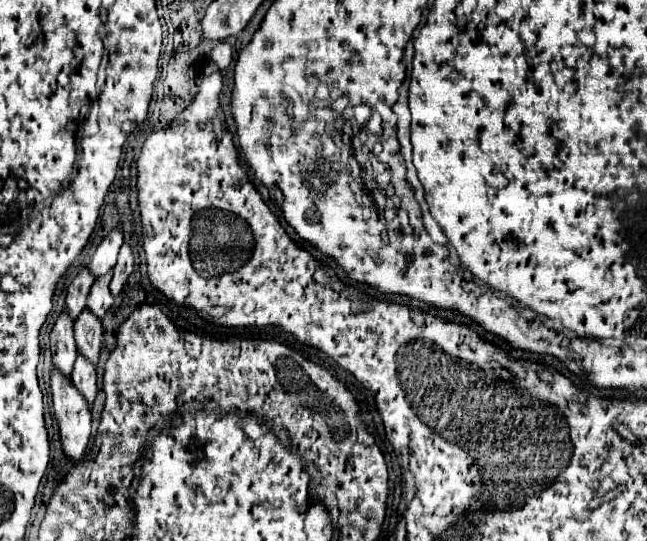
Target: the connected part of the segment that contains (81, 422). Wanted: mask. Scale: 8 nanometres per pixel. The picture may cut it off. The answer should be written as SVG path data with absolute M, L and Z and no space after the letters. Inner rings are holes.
M56 369L50 373L54 417L60 427L60 441L70 463L82 461L90 439L90 411L84 397Z

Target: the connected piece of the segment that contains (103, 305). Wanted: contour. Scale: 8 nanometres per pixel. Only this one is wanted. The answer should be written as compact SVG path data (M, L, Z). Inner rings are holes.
M106 273L104 277L96 279L92 289L90 289L90 295L88 295L88 309L98 317L98 319L104 319L106 311L112 307L114 299L110 295L110 289L108 289L108 283L112 279L112 273Z

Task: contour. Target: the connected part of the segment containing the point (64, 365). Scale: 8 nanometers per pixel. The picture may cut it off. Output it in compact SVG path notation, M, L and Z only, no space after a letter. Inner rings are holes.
M66 311L58 317L52 333L50 333L50 347L52 347L52 363L56 369L62 369L66 377L72 377L74 361L76 361L76 343L74 343L74 323L66 315Z

